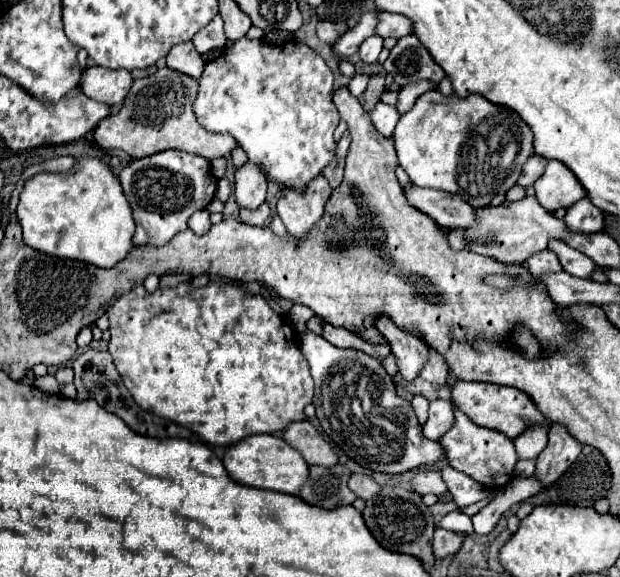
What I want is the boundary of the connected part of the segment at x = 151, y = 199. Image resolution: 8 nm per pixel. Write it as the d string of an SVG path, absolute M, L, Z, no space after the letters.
M167 149L155 155L135 159L121 173L123 193L133 209L135 219L135 235L133 245L161 245L167 243L173 235L187 229L187 219L209 205L215 197L217 179L211 173L211 165L207 159L179 151Z

